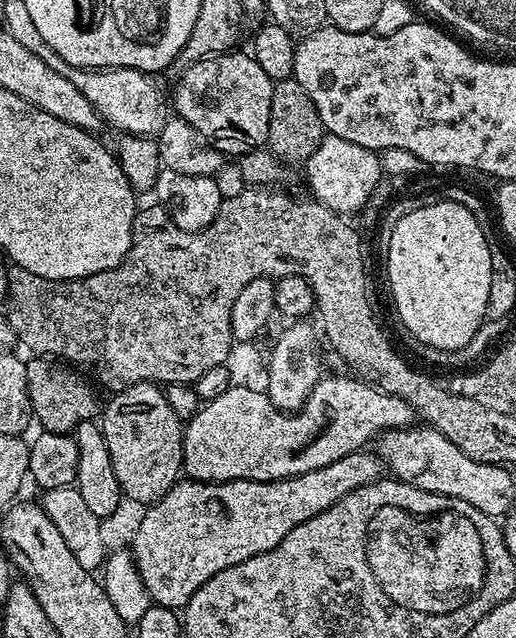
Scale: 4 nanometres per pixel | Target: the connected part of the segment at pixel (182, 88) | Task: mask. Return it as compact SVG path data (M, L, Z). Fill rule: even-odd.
M227 52L193 62L181 71L174 86L172 106L177 117L202 134L227 134L258 148L268 136L268 116L272 112L274 79L256 64L249 53Z

